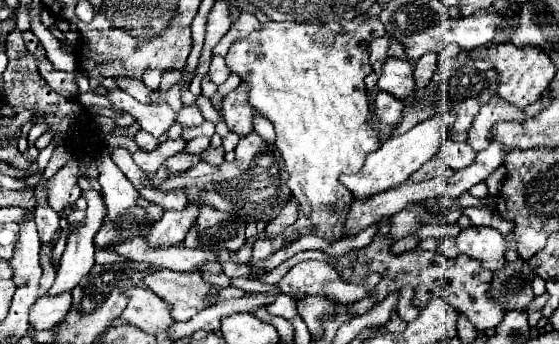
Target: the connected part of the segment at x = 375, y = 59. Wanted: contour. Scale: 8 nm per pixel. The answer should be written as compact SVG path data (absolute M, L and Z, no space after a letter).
M382 36L382 38L374 40L374 42L368 46L370 64L372 64L372 70L374 70L376 74L380 74L380 70L382 70L382 64L384 64L384 60L388 58L388 56L386 56L386 50L388 50L388 46L390 46L390 38L388 38L388 36Z

